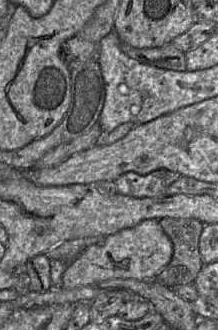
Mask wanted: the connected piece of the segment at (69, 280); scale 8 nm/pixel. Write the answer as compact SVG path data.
M146 219L89 245L72 262L66 263L61 287L72 289L93 286L110 279L152 280L167 266L172 254L172 242L159 221Z

